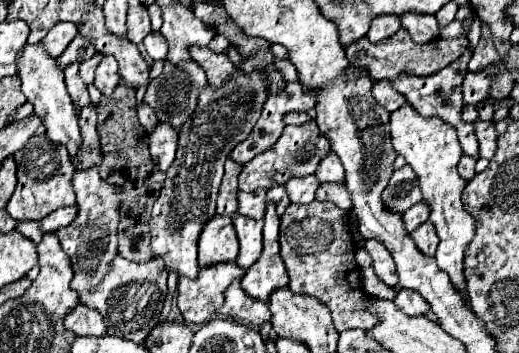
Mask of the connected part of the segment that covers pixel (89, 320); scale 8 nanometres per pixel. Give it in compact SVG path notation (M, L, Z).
M83 304L71 310L63 322L65 322L65 328L75 332L77 336L105 336L107 334L101 314Z

